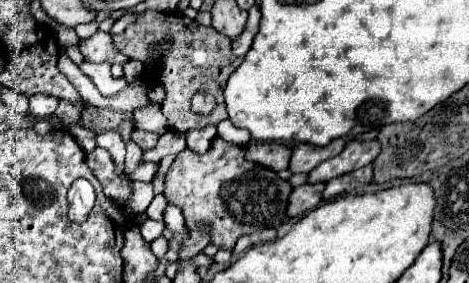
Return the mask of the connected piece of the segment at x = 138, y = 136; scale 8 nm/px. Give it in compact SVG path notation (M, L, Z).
M136 129L134 133L132 133L132 139L140 145L140 149L150 149L150 147L154 147L156 145L156 141L158 141L158 133L148 133L148 131L142 131L142 129Z

